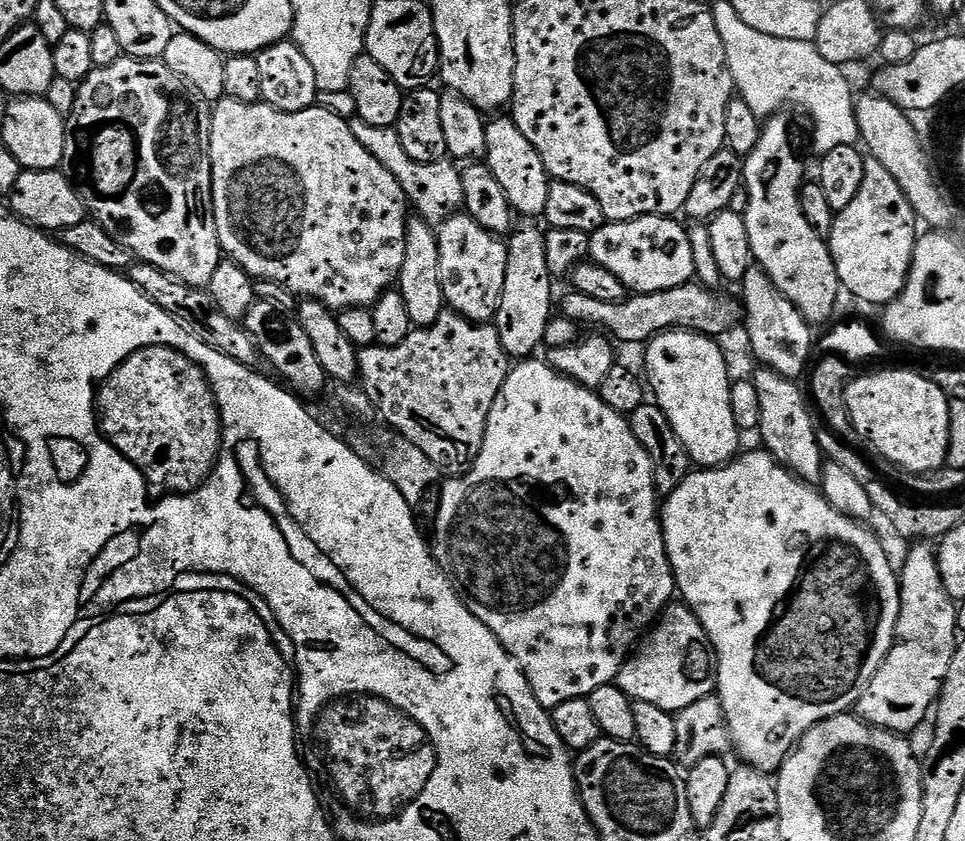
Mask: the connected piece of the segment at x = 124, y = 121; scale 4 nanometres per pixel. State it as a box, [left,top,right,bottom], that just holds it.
[63,55,222,289]

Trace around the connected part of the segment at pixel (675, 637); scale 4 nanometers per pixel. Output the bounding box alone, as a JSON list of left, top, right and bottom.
[618,602,716,714]

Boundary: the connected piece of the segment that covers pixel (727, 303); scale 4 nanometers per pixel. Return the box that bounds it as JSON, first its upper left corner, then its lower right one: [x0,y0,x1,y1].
[558,282,744,344]

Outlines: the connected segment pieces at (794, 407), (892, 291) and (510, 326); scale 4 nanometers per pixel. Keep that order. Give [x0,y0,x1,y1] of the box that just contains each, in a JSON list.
[[751,366,826,485],[826,158,918,306],[494,228,554,358]]

